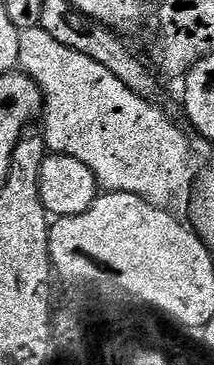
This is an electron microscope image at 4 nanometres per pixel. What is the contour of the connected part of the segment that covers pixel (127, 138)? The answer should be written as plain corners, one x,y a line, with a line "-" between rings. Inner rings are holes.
41,26
21,31
18,39
18,66
21,73
28,75
42,93
41,117
46,118
44,137
50,154
72,156
72,160
88,164
99,187
106,192
132,192
163,208
169,207
169,202
174,202
181,196
182,189
190,182
190,138
166,115
167,111
163,107
141,99
122,80
108,72
103,64
98,64
91,56
84,56
83,53
60,44
55,37
42,30

